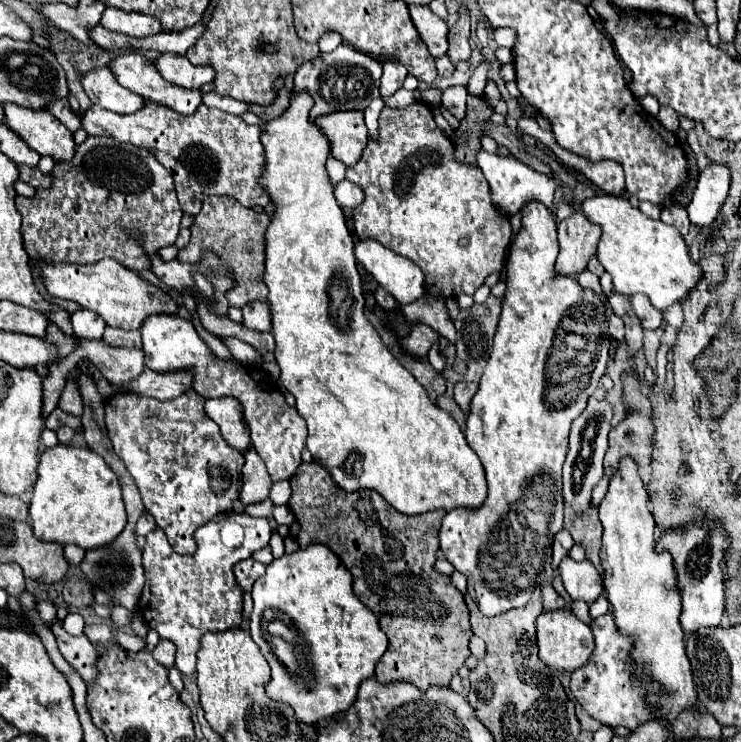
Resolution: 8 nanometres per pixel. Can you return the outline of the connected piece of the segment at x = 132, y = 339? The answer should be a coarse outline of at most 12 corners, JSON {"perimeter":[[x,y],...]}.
{"perimeter":[[106,328],[104,340],[112,346],[142,348],[138,330]]}

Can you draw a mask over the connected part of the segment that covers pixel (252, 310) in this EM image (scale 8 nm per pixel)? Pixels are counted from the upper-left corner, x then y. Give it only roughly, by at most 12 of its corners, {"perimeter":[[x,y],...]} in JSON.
{"perimeter":[[268,304],[244,306],[244,326],[256,332],[272,328]]}

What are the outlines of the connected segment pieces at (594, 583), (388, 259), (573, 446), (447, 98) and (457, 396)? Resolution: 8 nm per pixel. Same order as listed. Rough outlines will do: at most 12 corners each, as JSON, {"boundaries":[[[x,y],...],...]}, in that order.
{"boundaries":[[[588,560],[560,562],[572,600],[590,604],[602,594],[602,578]],[[378,240],[356,258],[400,304],[424,296],[424,274]],[[590,396],[572,422],[562,494],[578,512],[602,478],[612,404]],[[464,86],[442,92],[442,106],[456,118],[464,118]],[[458,382],[454,400],[464,414],[470,412],[470,400],[478,384]]]}

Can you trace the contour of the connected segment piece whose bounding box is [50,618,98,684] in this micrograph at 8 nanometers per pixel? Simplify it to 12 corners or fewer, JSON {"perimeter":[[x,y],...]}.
{"perimeter":[[58,618],[50,628],[68,664],[86,684],[98,678],[96,650],[80,634],[72,636]]}

